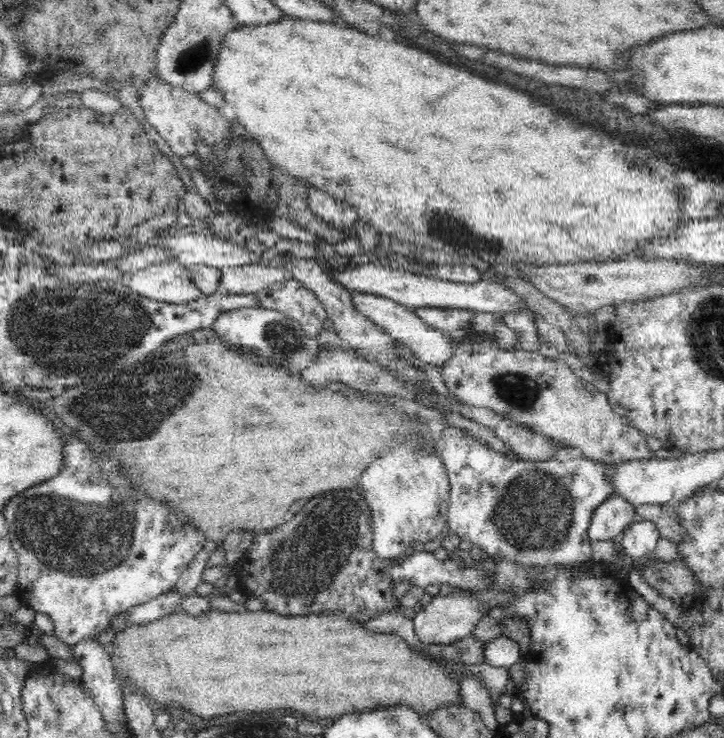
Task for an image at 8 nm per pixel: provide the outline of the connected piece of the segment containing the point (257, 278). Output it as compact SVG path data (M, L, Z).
M244 264L221 269L219 288L228 295L253 294L289 278L285 266Z

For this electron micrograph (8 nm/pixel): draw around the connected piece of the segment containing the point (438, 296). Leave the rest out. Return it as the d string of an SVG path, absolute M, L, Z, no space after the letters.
M368 260L362 261L362 268L356 268L356 270L349 270L351 268L348 270L336 269L328 268L328 272L334 280L345 285L348 290L384 296L384 298L389 298L404 307L456 308L473 312L492 312L496 316L527 308L524 301L510 292L504 285L486 282L484 278L473 283L448 282L434 277L412 274L402 269L386 269L380 262L373 260L370 260L370 264L368 264Z

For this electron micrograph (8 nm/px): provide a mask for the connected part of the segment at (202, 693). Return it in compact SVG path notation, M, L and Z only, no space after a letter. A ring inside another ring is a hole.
M206 610L199 615L188 614L186 611L176 611L175 613L164 616L160 620L132 626L129 629L118 631L112 638L112 650L110 650L110 662L112 662L116 680L121 686L131 686L135 694L147 700L156 709L166 710L169 713L179 713L186 711L188 714L196 714L201 718L216 718L216 716L228 716L228 714L238 714L238 712L272 712L276 708L292 708L294 712L302 712L306 716L338 716L358 711L393 707L400 703L406 704L421 717L428 711L436 707L443 707L446 703L460 703L458 698L457 681L459 675L455 670L455 665L444 662L433 661L425 658L423 654L410 648L405 640L396 633L376 633L370 632L361 627L360 621L353 622L346 617L338 617L329 613L320 615L312 614L305 616L284 616L272 611L261 612L220 612L220 610Z

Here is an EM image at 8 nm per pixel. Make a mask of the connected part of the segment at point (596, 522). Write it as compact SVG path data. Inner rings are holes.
M612 495L608 500L592 511L588 524L588 537L592 540L604 541L616 538L624 532L626 526L634 524L636 506L621 497Z

